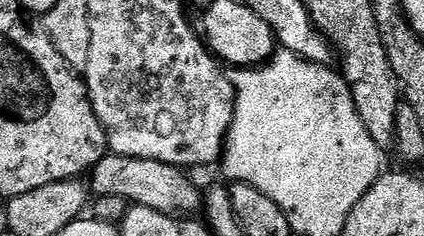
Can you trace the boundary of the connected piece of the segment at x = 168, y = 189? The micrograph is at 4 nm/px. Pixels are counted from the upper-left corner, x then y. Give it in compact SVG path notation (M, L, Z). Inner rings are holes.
M107 154L90 169L88 188L94 196L108 194L112 198L124 198L131 206L160 210L160 214L178 218L193 217L193 212L201 213L204 208L204 192L190 181L183 169L148 158L124 158Z

